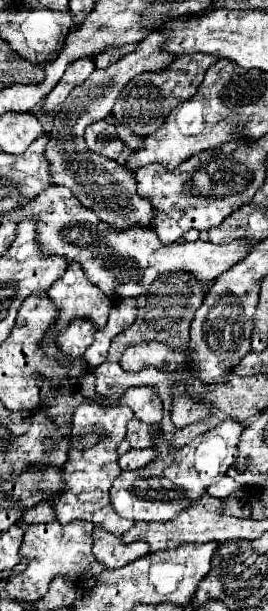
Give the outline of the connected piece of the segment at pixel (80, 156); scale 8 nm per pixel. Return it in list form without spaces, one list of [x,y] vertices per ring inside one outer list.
[[[151,32],[143,42],[137,44],[135,52],[125,54],[105,70],[95,70],[83,84],[73,88],[73,92],[67,96],[61,108],[57,108],[57,114],[53,118],[53,130],[49,132],[49,144],[45,148],[51,184],[67,186],[81,200],[81,204],[85,204],[85,208],[93,208],[99,220],[107,222],[111,228],[117,228],[117,232],[123,232],[125,228],[151,226],[153,204],[151,200],[145,200],[137,194],[137,182],[131,170],[117,166],[117,162],[105,156],[87,156],[89,150],[85,148],[83,134],[89,124],[111,114],[111,108],[125,84],[129,84],[143,72],[163,72],[171,66],[173,60],[175,56],[169,56],[169,52],[165,52],[165,36],[161,36],[159,32]]]

